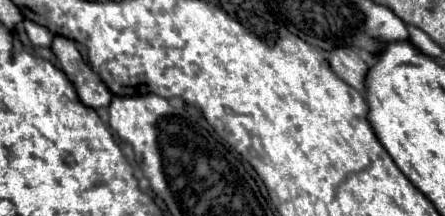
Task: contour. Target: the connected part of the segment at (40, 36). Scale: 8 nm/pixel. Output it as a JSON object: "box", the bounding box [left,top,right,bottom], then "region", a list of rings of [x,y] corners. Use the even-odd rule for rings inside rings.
{"box":[23,21,55,47],"region":[[[23,21],[23,25],[25,25],[25,31],[27,31],[29,41],[33,45],[37,45],[37,47],[51,47],[51,41],[53,41],[55,35],[49,29],[45,29],[45,27],[41,27],[41,25],[33,23],[33,21]]]}

